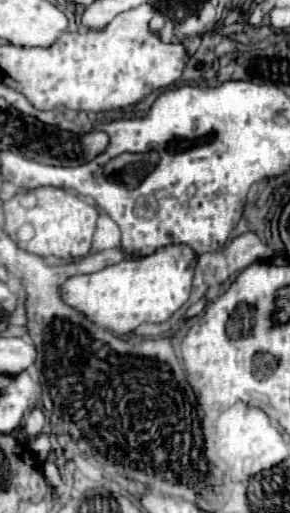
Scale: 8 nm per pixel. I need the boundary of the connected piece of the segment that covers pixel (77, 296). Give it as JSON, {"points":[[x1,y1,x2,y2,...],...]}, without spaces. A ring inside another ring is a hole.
{"points":[[161,247,147,257,123,259,121,263,105,267,97,273,69,277,61,285,61,299,69,307,81,311,89,321,97,323,101,329,107,329,115,335,129,335,141,323,167,321,189,299,195,265,197,257,191,247],[173,263,179,263,179,267,173,267]]}

